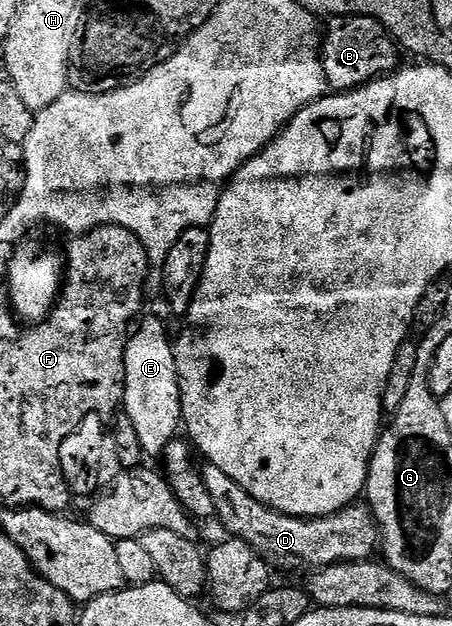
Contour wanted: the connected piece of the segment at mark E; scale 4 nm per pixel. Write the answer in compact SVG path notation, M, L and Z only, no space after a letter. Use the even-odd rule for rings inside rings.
M147 320L128 335L125 350L125 386L123 387L122 411L137 430L137 442L141 442L148 457L162 457L164 448L176 439L183 418L179 405L179 376L175 373L175 350L167 341L163 324L159 320Z

